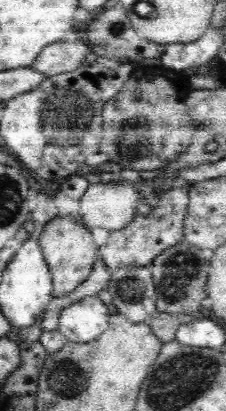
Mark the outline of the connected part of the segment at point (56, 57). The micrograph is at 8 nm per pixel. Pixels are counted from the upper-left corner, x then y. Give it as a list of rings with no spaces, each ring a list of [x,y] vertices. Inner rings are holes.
[[[82,40],[52,43],[44,47],[30,66],[46,76],[66,73],[76,69],[90,52],[93,52],[92,46]]]

